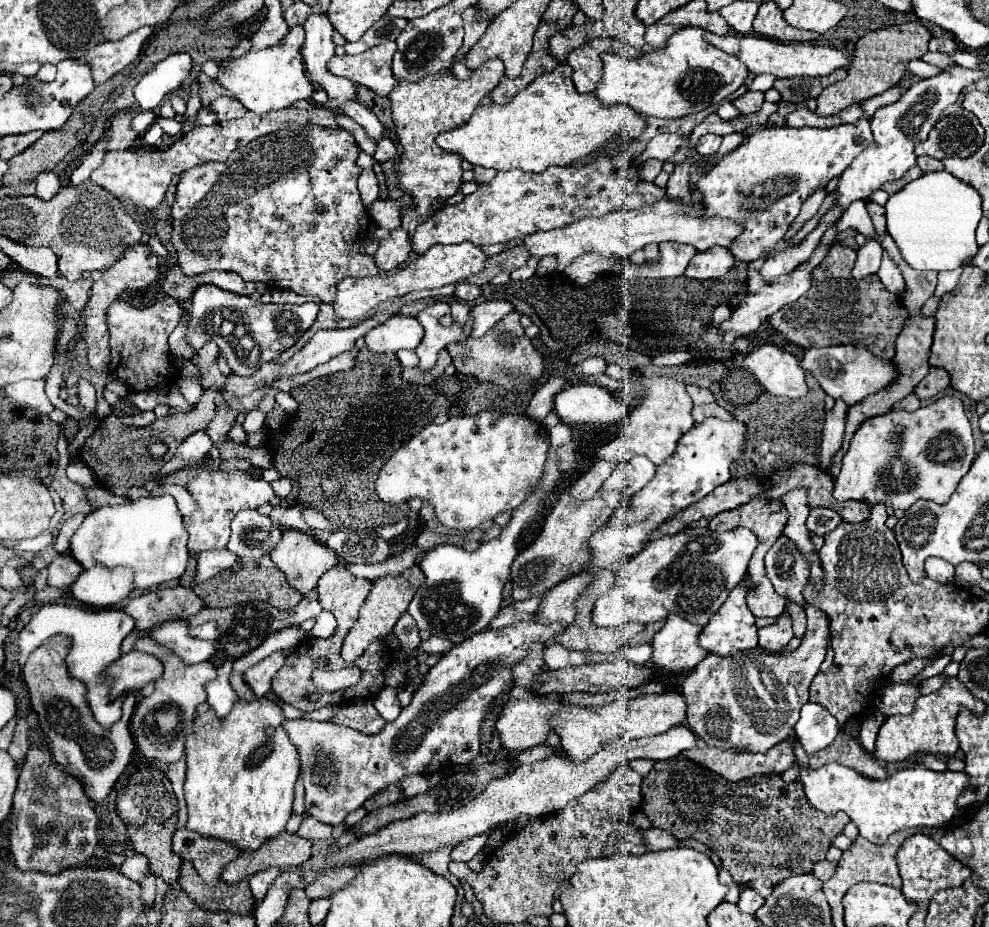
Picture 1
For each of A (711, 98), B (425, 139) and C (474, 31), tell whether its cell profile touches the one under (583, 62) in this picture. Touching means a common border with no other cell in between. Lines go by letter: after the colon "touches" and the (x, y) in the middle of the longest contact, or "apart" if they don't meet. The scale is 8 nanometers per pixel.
A: touches (616, 54)
B: apart
C: apart

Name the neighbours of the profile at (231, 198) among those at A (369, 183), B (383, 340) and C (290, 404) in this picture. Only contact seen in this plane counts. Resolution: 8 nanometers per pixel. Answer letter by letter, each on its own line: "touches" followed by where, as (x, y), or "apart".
A: touches (359, 190)
B: apart
C: apart

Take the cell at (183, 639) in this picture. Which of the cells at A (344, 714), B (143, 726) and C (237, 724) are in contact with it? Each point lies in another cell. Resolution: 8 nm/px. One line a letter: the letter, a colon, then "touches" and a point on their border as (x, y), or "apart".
A: apart
B: touches (173, 651)
C: apart

